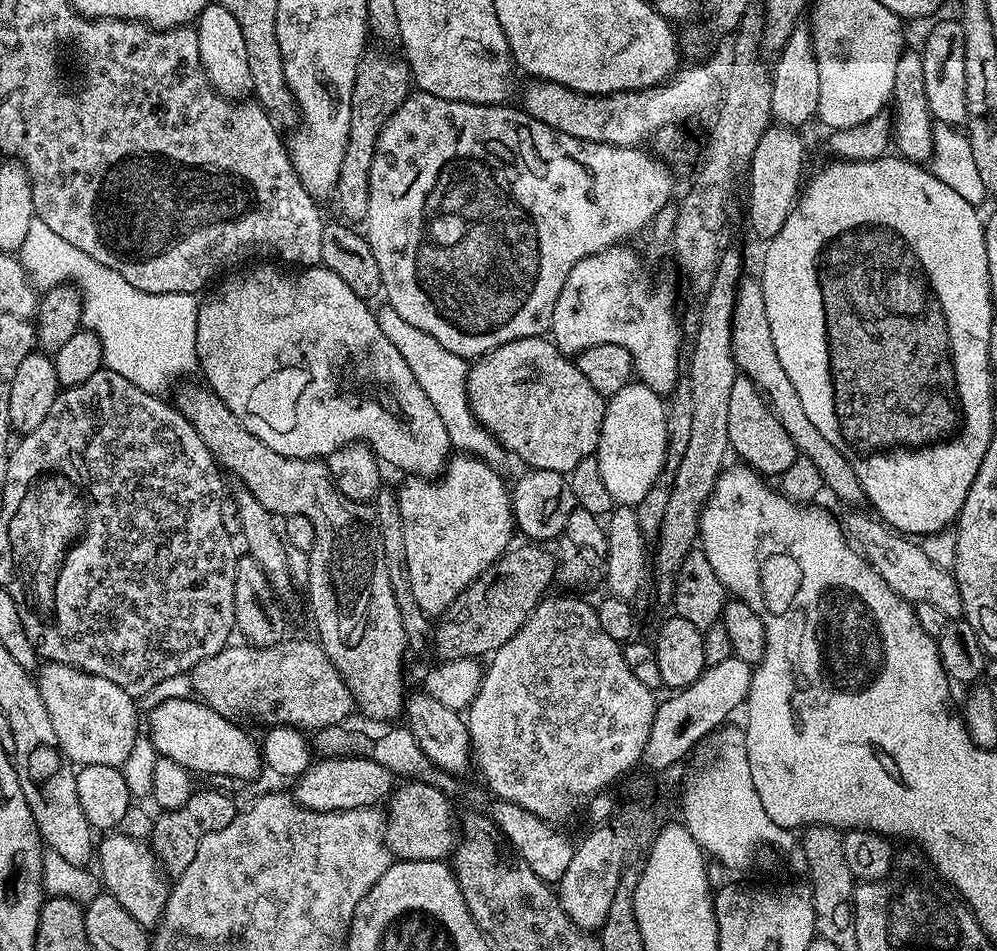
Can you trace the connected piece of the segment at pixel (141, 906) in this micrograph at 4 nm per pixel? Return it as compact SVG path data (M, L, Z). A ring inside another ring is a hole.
M120 830L113 831L105 835L108 837L101 844L99 841L98 875L107 895L118 898L118 902L126 906L126 910L143 928L151 929L160 922L160 915L168 901L170 884L151 847L145 841L143 844L132 836L123 836L122 833Z

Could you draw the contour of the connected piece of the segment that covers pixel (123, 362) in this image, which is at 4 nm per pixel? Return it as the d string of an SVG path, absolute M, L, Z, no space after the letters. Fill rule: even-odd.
M37 220L26 234L18 259L39 291L65 282L80 289L83 327L102 342L103 367L114 370L114 374L130 378L142 390L159 393L175 376L197 371L196 323L200 305L193 293L150 294L138 290L118 270L110 270L110 266L102 266L90 254L82 254L78 246L70 246L70 242L58 238L58 234L49 232L46 224ZM48 240L56 259L56 264L49 268Z

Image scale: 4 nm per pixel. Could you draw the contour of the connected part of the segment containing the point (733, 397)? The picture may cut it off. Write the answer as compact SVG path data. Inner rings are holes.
M743 374L737 375L734 386L730 386L730 410L726 413L726 426L731 451L737 452L740 455L737 457L743 463L747 464L749 468L756 469L765 477L779 477L781 472L785 472L796 461L798 453L790 434L786 434L786 426L782 426L782 422L778 422L778 418L768 407L760 389L756 387L756 383Z

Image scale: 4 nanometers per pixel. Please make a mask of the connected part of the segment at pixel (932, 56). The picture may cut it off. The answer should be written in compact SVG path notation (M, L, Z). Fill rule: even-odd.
M959 19L938 21L929 30L920 57L922 58L922 70L926 73L926 102L928 109L932 111L933 121L953 126L963 125L968 119L966 114L966 46Z

